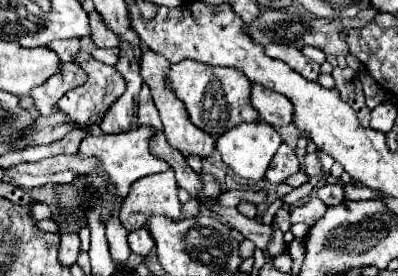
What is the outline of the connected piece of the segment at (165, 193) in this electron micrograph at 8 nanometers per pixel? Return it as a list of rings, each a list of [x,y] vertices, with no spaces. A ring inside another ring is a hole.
[[[169,169],[135,181],[121,205],[119,219],[127,231],[135,231],[145,227],[147,219],[153,215],[179,219],[179,213],[181,203],[177,199],[175,173]]]

